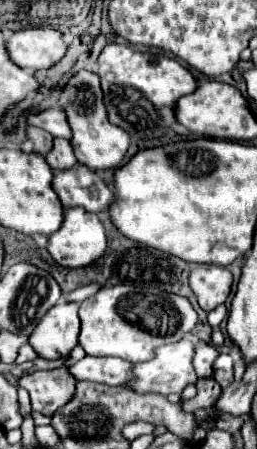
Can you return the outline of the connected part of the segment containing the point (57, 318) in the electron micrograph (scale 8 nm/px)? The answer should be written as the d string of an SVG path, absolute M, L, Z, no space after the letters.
M58 303L42 317L38 329L30 335L30 345L40 357L58 359L76 347L80 333L78 307L80 303Z

